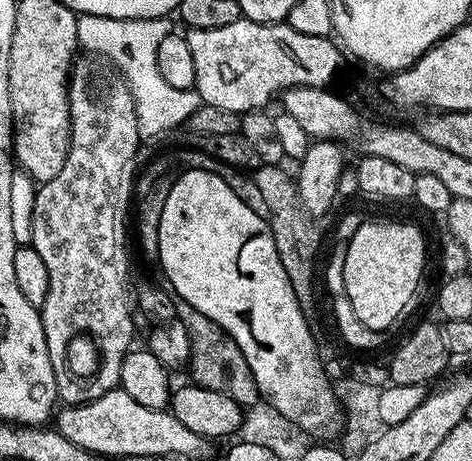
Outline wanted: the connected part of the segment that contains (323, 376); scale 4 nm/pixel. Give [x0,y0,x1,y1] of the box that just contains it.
[157,168,345,438]

